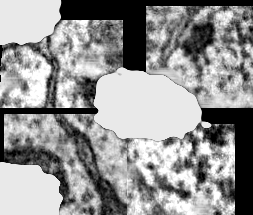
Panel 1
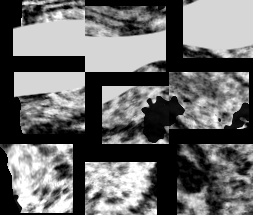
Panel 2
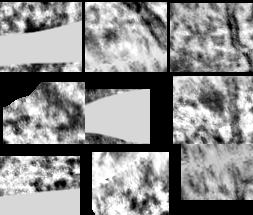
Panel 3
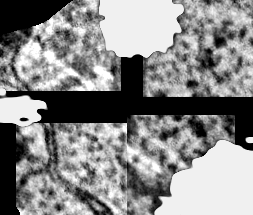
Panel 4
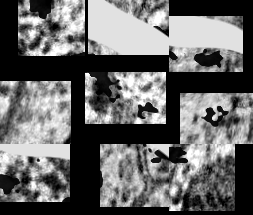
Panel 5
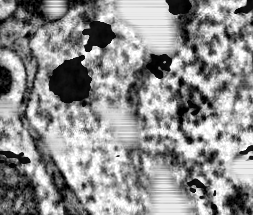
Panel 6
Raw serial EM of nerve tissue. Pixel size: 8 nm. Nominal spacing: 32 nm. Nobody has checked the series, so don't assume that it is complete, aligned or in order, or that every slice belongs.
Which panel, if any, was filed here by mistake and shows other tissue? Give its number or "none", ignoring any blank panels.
2

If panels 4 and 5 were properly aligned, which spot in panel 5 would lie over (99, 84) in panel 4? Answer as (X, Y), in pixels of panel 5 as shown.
(130, 76)

